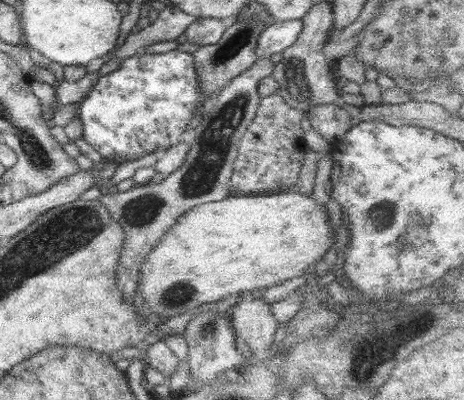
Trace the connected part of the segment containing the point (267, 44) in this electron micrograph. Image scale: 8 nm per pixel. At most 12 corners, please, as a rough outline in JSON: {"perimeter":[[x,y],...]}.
{"perimeter":[[301,19],[270,22],[256,56],[269,59],[296,41]]}

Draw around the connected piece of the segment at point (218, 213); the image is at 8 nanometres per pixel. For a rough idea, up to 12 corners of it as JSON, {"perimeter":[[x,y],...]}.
{"perimeter":[[288,191],[192,208],[142,263],[171,319],[298,283],[332,243]]}

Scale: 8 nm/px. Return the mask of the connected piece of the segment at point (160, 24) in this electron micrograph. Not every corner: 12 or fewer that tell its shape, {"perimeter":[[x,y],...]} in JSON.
{"perimeter":[[166,6],[154,22],[130,33],[113,59],[140,50],[185,32],[196,16]]}

